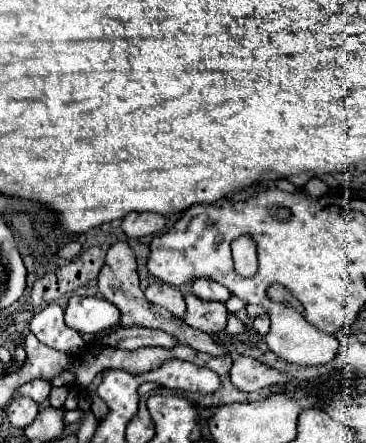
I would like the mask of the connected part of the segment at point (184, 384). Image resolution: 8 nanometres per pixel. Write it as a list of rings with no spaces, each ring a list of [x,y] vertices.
[[[165,360],[157,370],[151,370],[147,382],[155,382],[167,390],[187,390],[211,394],[221,388],[219,376],[209,368],[199,368],[185,360]]]

